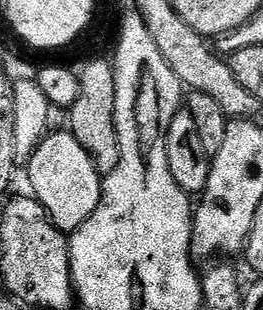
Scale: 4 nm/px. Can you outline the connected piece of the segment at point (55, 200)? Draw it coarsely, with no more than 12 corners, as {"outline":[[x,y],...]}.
{"outline":[[69,130],[28,167],[34,199],[64,234],[102,203],[103,173]]}

